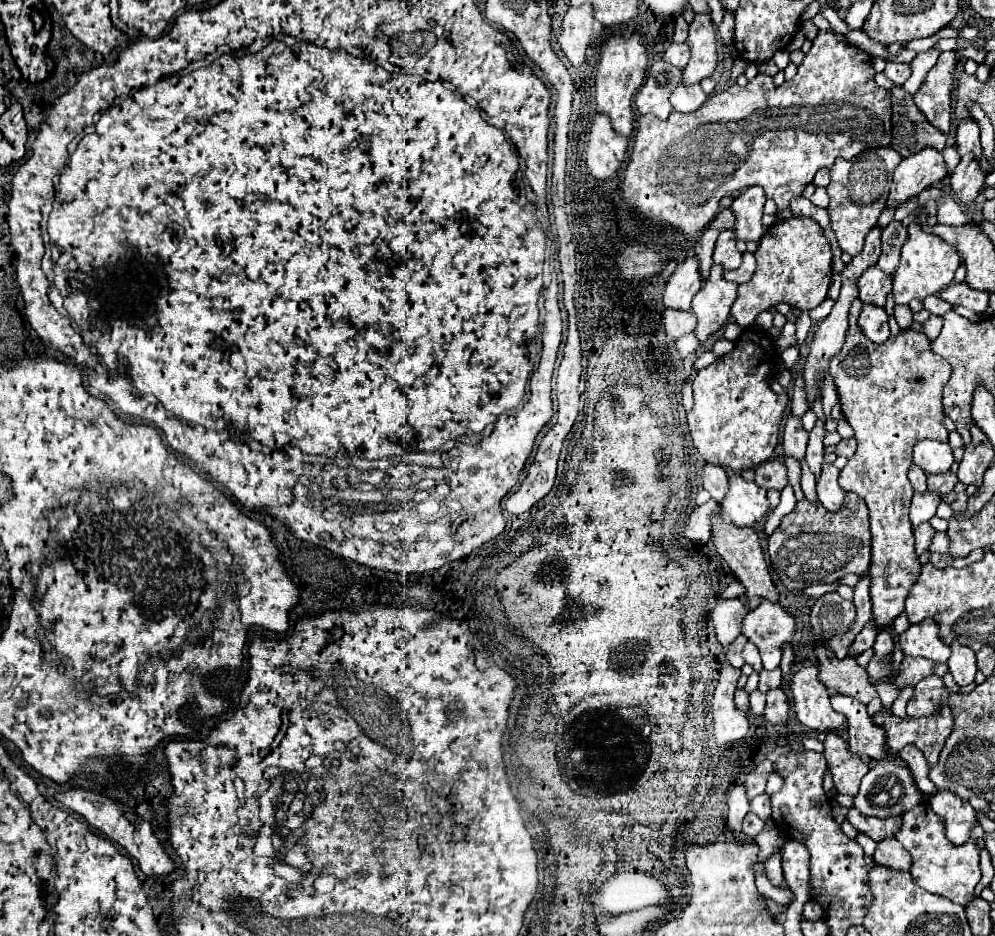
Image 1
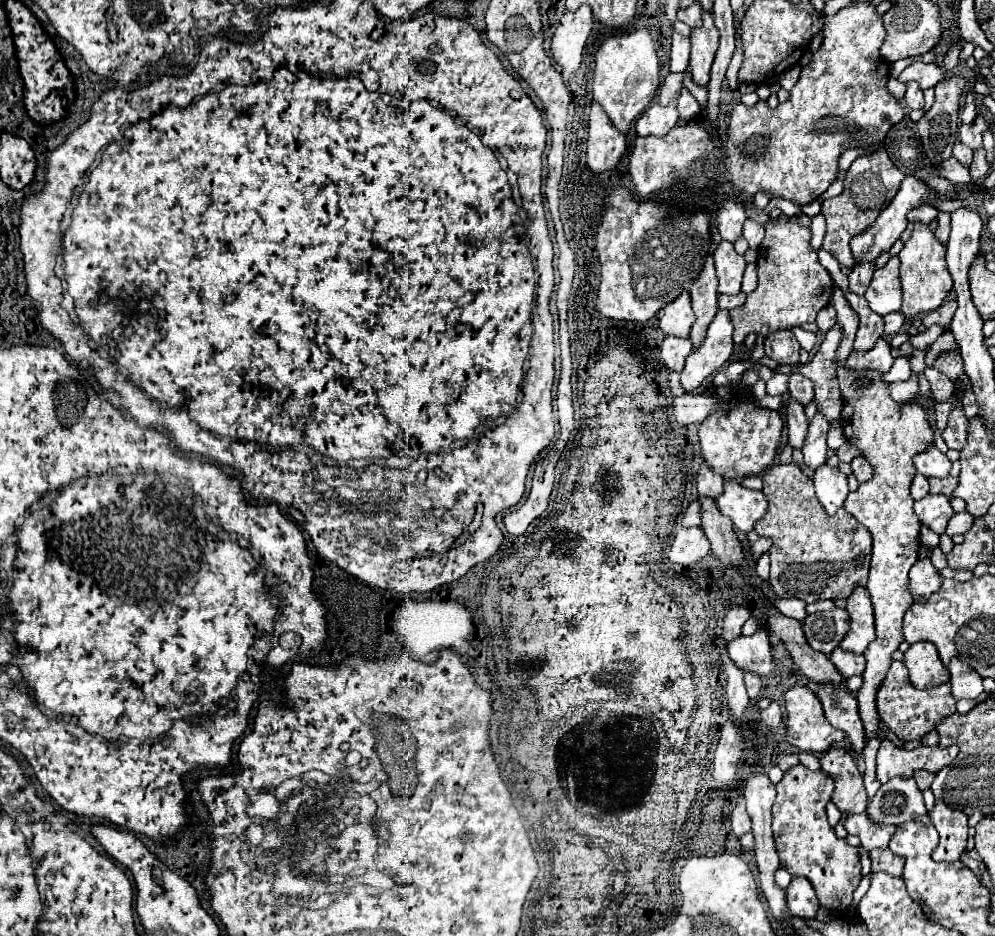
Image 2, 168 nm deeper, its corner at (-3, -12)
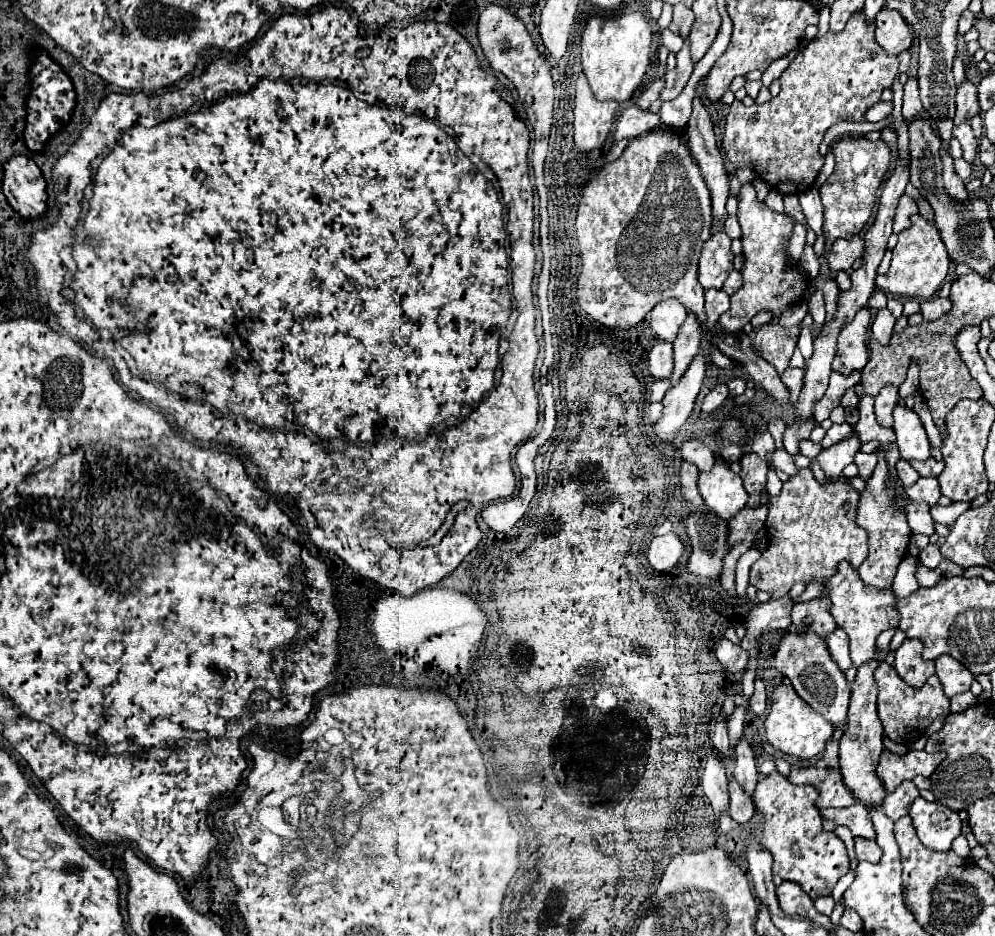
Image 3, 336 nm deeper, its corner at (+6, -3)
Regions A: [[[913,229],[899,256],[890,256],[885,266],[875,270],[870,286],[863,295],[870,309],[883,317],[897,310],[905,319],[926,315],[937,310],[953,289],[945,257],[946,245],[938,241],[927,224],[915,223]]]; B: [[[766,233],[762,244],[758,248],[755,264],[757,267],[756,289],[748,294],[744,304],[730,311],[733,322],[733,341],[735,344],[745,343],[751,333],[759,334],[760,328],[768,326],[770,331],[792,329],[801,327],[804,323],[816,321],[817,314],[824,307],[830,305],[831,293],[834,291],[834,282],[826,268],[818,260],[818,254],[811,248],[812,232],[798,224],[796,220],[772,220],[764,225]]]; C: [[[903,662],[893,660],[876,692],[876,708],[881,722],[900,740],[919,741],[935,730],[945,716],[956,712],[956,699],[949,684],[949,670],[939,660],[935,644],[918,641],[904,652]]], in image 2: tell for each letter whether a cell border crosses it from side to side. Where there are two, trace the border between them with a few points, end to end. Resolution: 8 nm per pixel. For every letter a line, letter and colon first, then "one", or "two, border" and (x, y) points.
A: two, border (899, 256), (898, 278), (902, 292), (899, 311)
B: one
C: two, border (903, 662), (908, 679), (916, 687), (923, 688), (948, 682)

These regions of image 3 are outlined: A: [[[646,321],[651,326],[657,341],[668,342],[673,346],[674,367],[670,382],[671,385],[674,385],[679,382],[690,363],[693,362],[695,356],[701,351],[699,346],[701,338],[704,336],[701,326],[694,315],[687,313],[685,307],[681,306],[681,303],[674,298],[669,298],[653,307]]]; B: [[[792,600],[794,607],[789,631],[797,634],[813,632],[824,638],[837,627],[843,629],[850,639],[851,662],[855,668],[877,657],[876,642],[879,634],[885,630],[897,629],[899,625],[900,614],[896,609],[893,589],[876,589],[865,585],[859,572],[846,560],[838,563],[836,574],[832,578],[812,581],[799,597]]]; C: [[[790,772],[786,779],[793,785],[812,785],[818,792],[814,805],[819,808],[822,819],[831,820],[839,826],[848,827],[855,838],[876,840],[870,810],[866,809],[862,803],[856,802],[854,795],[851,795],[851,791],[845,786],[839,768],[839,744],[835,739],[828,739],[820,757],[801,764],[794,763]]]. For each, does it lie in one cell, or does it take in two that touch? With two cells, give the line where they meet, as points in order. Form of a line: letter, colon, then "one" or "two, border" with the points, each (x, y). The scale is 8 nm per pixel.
A: two, border (687, 313), (679, 329), (672, 344)
B: two, border (794, 604), (825, 596), (830, 603), (830, 615), (838, 626)
C: two, border (856, 802), (841, 808), (823, 807), (819, 810)

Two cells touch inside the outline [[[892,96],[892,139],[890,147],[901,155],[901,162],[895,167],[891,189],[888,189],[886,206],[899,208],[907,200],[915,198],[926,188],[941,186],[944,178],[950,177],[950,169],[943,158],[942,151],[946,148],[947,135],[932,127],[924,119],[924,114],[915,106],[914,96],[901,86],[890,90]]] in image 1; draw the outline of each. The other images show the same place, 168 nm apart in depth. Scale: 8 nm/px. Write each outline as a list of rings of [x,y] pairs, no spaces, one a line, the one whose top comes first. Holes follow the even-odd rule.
[[[901,86],[890,90],[892,96],[892,139],[890,147],[901,155],[901,159],[931,147],[942,153],[946,148],[947,135],[932,127],[924,114],[915,106],[914,96]]]
[[[931,147],[923,148],[907,159],[902,159],[895,167],[886,206],[899,208],[926,188],[941,186],[943,179],[950,177],[950,173],[942,153]]]

